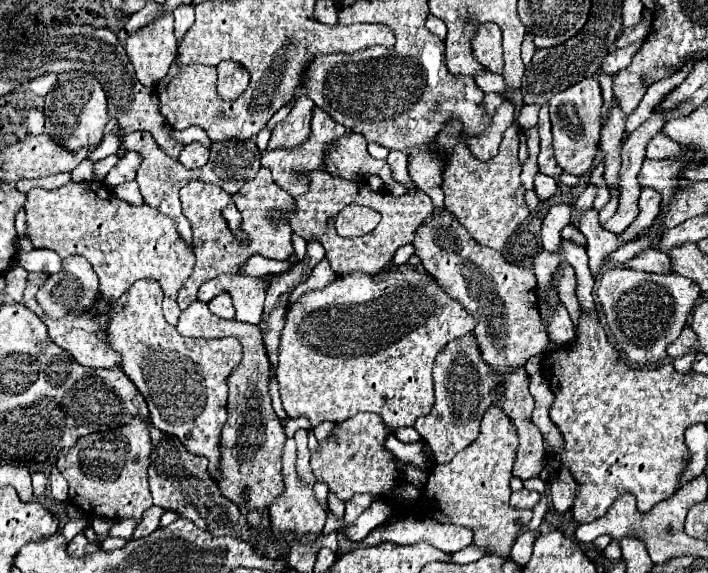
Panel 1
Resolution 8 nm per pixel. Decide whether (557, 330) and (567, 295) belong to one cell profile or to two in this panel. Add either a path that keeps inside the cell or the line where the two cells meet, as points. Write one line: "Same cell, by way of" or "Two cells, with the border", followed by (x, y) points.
Two cells, with the border (563, 305), (569, 312), (570, 318), (573, 322), (574, 332), (576, 334)

